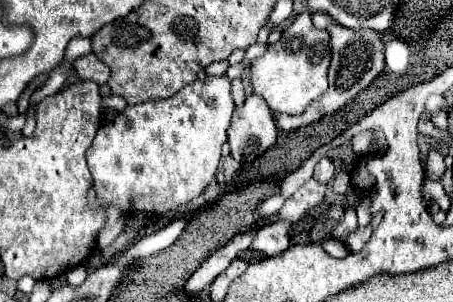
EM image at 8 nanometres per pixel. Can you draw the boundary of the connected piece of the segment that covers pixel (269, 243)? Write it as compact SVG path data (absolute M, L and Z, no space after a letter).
M272 223L264 225L256 231L256 239L252 239L252 249L262 251L268 257L280 255L288 249L288 225L286 223Z

